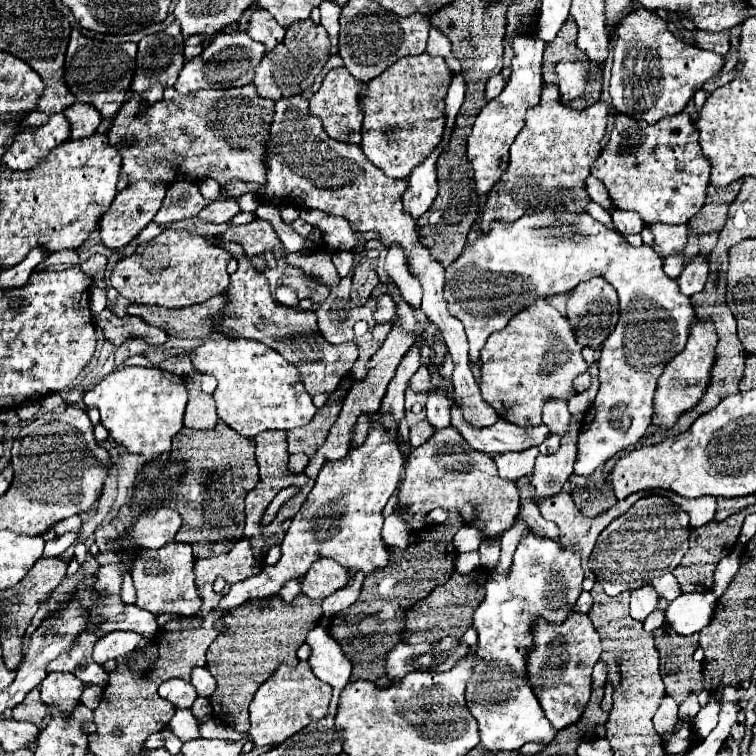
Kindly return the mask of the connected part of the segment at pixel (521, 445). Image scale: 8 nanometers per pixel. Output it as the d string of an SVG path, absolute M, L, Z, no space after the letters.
M452 399L452 427L460 431L460 435L468 441L472 449L490 455L530 449L534 445L540 445L550 433L546 425L536 425L534 429L522 429L504 419L498 419L492 427L478 429L464 419L456 399Z

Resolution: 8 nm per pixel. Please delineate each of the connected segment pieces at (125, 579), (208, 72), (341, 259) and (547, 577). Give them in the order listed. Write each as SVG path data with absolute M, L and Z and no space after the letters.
M128 573L122 575L122 601L124 603L134 603L134 585L132 585L132 577Z
M218 33L198 57L184 61L174 89L178 93L192 93L200 89L230 89L248 85L252 83L256 67L264 55L266 47L262 47L258 41L252 41L246 33Z
M334 251L332 253L332 263L340 271L340 277L344 277L354 265L354 253L352 251Z
M530 533L528 537L524 537L522 543L518 545L518 549L516 549L516 553L514 553L514 561L512 561L510 573L504 573L504 575L502 575L502 573L498 573L496 569L490 571L490 577L488 577L488 581L486 581L486 585L484 585L484 589L486 589L486 597L484 597L484 601L478 605L478 609L474 611L474 617L472 617L472 627L474 627L476 633L478 633L478 649L476 649L476 653L478 653L478 657L482 659L482 663L476 665L474 675L472 675L472 679L470 679L468 687L466 687L466 703L468 703L468 709L470 709L470 713L474 715L478 727L480 727L480 743L482 743L487 750L517 750L526 743L532 741L534 743L542 743L542 740L544 740L542 737L550 737L550 731L552 729L551 724L545 717L544 713L542 713L542 709L540 709L540 705L538 705L538 699L534 697L534 693L532 693L532 689L530 689L530 685L528 685L528 681L526 681L526 655L524 655L524 653L526 653L528 647L532 645L530 623L532 623L532 617L546 617L548 621L562 623L562 621L566 619L566 615L572 611L572 607L574 607L578 595L582 593L582 581L584 581L584 571L582 571L582 567L580 567L580 553L578 553L578 551L574 551L574 549L570 549L570 547L568 547L568 549L566 549L566 547L560 547L558 543L554 543L554 541L550 541L550 539L532 537L532 533Z

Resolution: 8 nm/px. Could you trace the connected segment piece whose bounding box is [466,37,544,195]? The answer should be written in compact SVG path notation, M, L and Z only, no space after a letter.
M516 37L512 41L512 49L514 49L514 57L512 57L510 81L506 83L504 91L494 101L488 101L482 107L482 111L478 113L472 125L472 135L468 137L466 155L474 169L474 181L476 181L478 195L486 195L492 189L492 185L500 179L500 175L506 171L508 149L524 127L526 109L540 101L540 89L542 89L540 67L542 67L544 41L538 37Z

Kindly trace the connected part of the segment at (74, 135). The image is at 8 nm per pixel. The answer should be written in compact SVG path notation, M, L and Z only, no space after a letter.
M76 101L64 111L68 123L70 123L70 139L80 139L84 135L94 135L98 125L102 123L102 117L98 117L98 111L86 103Z

